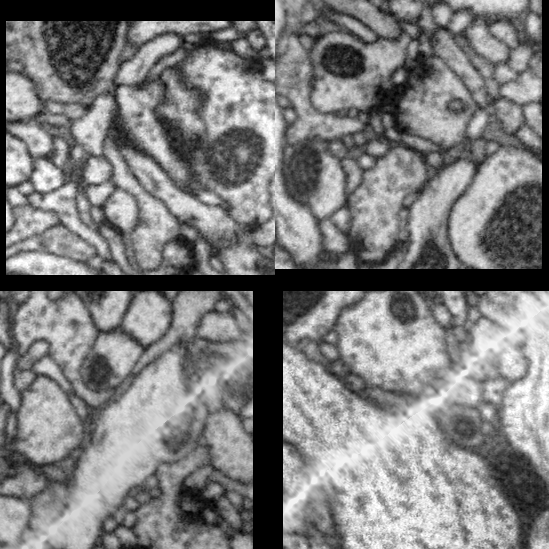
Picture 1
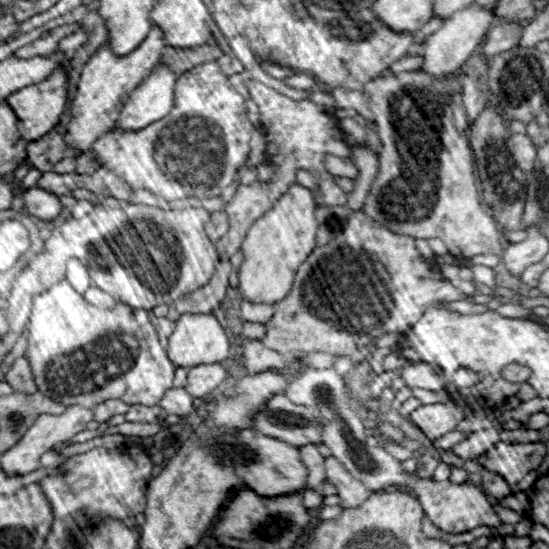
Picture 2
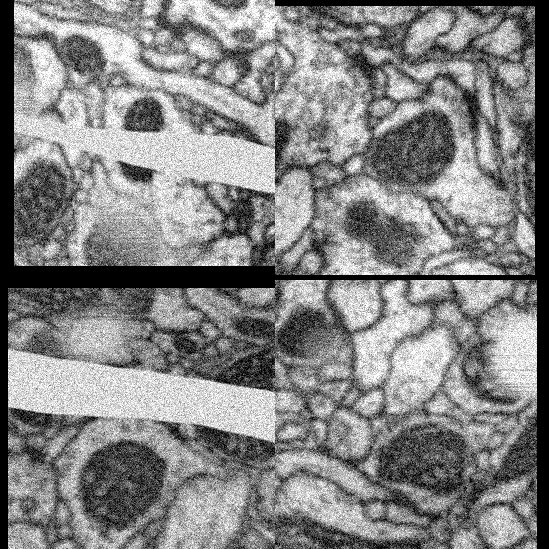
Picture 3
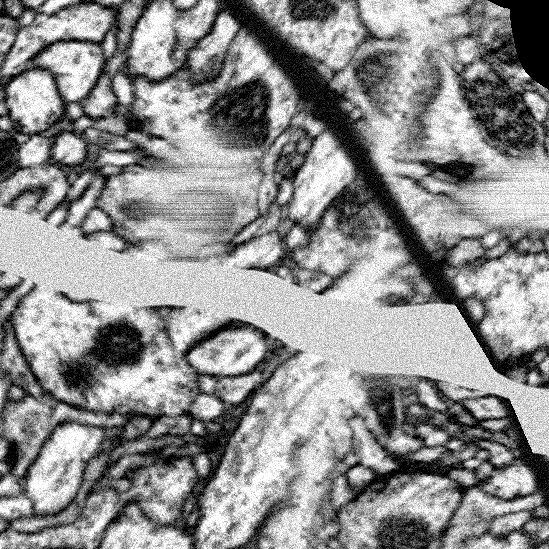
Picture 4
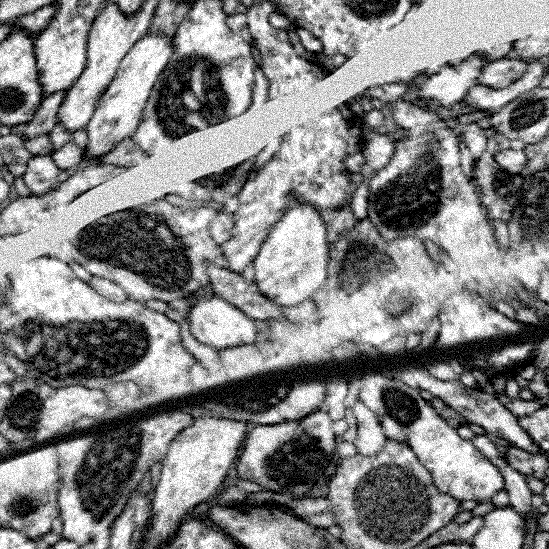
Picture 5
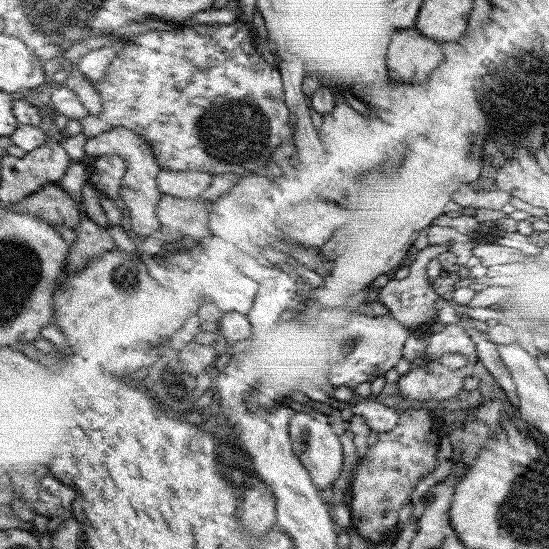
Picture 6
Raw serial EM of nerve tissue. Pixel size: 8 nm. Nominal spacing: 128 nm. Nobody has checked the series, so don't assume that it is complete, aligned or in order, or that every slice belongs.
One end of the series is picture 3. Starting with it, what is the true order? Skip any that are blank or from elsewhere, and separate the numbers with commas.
3, 5, 2, 4, 6, 1

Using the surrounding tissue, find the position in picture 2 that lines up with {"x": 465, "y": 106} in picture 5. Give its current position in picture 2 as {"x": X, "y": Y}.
{"x": 453, "y": 86}

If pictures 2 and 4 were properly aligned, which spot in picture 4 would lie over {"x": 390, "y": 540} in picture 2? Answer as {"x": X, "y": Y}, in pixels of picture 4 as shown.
{"x": 420, "y": 515}

